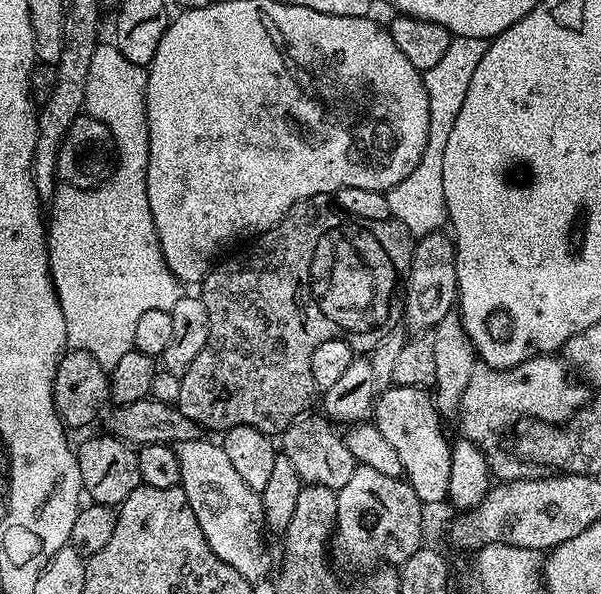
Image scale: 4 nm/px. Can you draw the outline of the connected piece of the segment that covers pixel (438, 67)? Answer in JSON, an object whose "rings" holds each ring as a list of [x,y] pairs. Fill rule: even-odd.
{"rings":[[[452,36],[449,51],[434,67],[423,73],[425,91],[429,95],[429,139],[423,158],[413,167],[411,174],[401,183],[397,183],[387,193],[389,211],[394,220],[400,221],[410,231],[412,238],[418,239],[430,233],[440,232],[448,224],[445,207],[445,178],[441,176],[445,160],[445,142],[449,140],[449,131],[457,123],[457,114],[461,112],[461,103],[465,103],[465,93],[473,80],[473,71],[485,55],[489,41],[485,37]]]}

